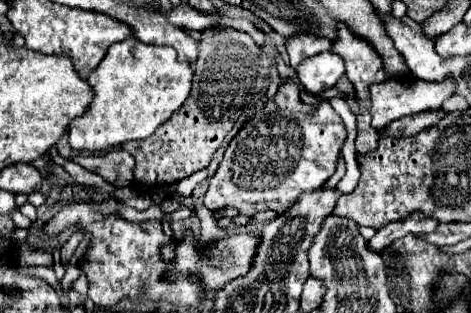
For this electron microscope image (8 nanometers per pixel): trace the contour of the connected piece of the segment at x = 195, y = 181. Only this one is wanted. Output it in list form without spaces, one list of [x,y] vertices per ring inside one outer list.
[[[207,168],[199,170],[193,175],[190,175],[189,177],[186,177],[185,179],[179,181],[176,185],[176,191],[178,191],[178,193],[184,196],[188,196],[193,192],[195,187],[201,182],[203,182],[207,177],[208,177]]]

